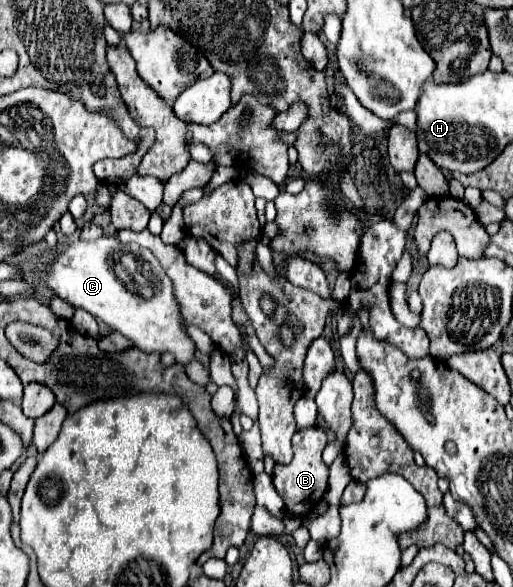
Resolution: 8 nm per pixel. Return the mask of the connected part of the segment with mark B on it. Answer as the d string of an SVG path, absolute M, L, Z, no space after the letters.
M322 428L300 430L292 438L294 460L288 466L282 466L282 464L274 466L272 482L274 482L276 492L282 496L286 512L290 516L298 516L298 518L310 516L314 512L314 508L320 504L320 500L324 498L324 492L328 490L328 466L322 462L322 450L324 450L326 442L328 442L328 438Z

